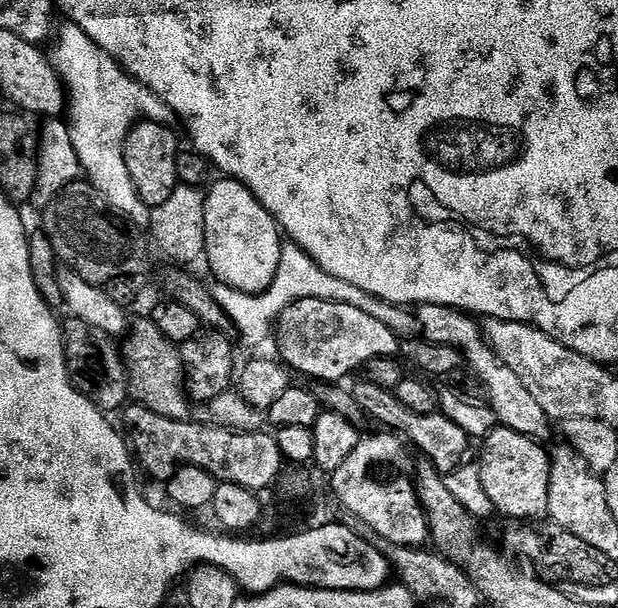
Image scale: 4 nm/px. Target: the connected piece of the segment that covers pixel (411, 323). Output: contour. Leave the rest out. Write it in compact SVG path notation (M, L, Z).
M293 242L283 245L280 262L277 264L277 274L267 291L257 294L242 292L227 284L219 283L215 283L210 291L213 300L220 305L237 304L240 307L241 328L250 334L256 334L260 340L265 337L267 339L271 335L275 320L282 310L290 303L300 299L320 299L353 306L384 323L402 342L422 336L422 333L418 331L416 313L401 305L390 304L386 300L378 299L374 295L368 294L367 291L360 290L359 287L352 286L351 283L328 274L301 247Z

